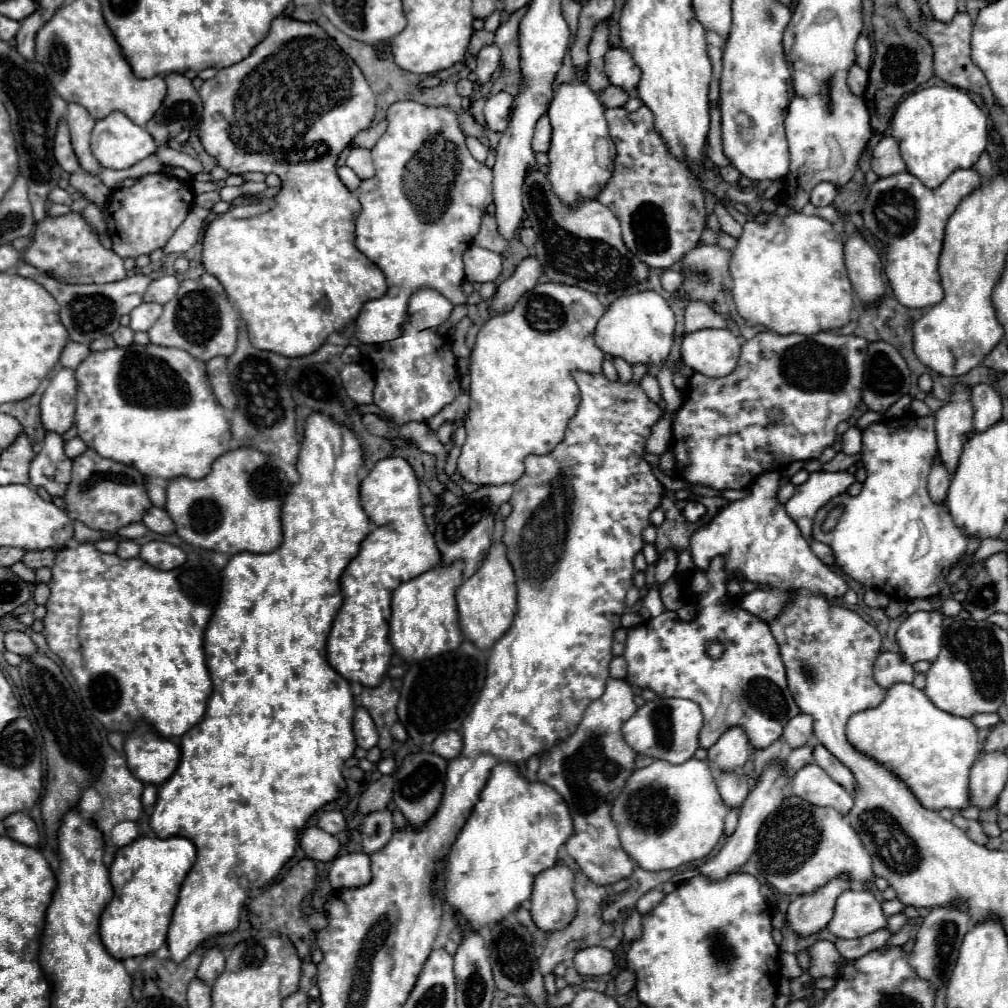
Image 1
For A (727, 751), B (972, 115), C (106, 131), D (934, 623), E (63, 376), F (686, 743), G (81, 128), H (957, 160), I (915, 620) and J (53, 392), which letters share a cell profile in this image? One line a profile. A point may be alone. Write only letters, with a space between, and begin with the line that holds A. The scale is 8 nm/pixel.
A
B H
C
D I
E J
F
G

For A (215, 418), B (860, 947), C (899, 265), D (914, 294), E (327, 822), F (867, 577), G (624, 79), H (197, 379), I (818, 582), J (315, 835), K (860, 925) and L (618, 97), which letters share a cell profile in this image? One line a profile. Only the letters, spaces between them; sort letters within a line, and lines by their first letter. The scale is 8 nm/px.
A H
B
C D
E
F
G
I
J
K
L

